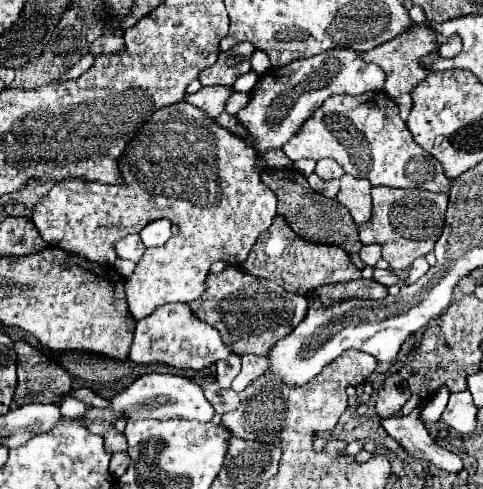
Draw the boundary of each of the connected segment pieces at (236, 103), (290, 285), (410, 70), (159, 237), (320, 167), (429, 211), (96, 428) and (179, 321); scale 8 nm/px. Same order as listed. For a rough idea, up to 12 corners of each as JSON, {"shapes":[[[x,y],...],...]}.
{"shapes":[[[232,94],[226,112],[236,116],[250,102],[250,94]],[[286,218],[258,236],[248,274],[308,294],[360,278],[340,246],[300,238]],[[412,24],[364,52],[382,66],[394,98],[426,78],[422,58],[438,54],[438,32]],[[154,220],[140,232],[142,242],[162,246],[170,220]],[[330,158],[314,170],[322,180],[340,178],[344,170]],[[372,188],[362,244],[396,272],[432,252],[448,194]],[[110,424],[90,430],[104,436],[106,452],[126,452],[126,436]],[[186,304],[136,320],[130,360],[202,370],[228,358]]]}

